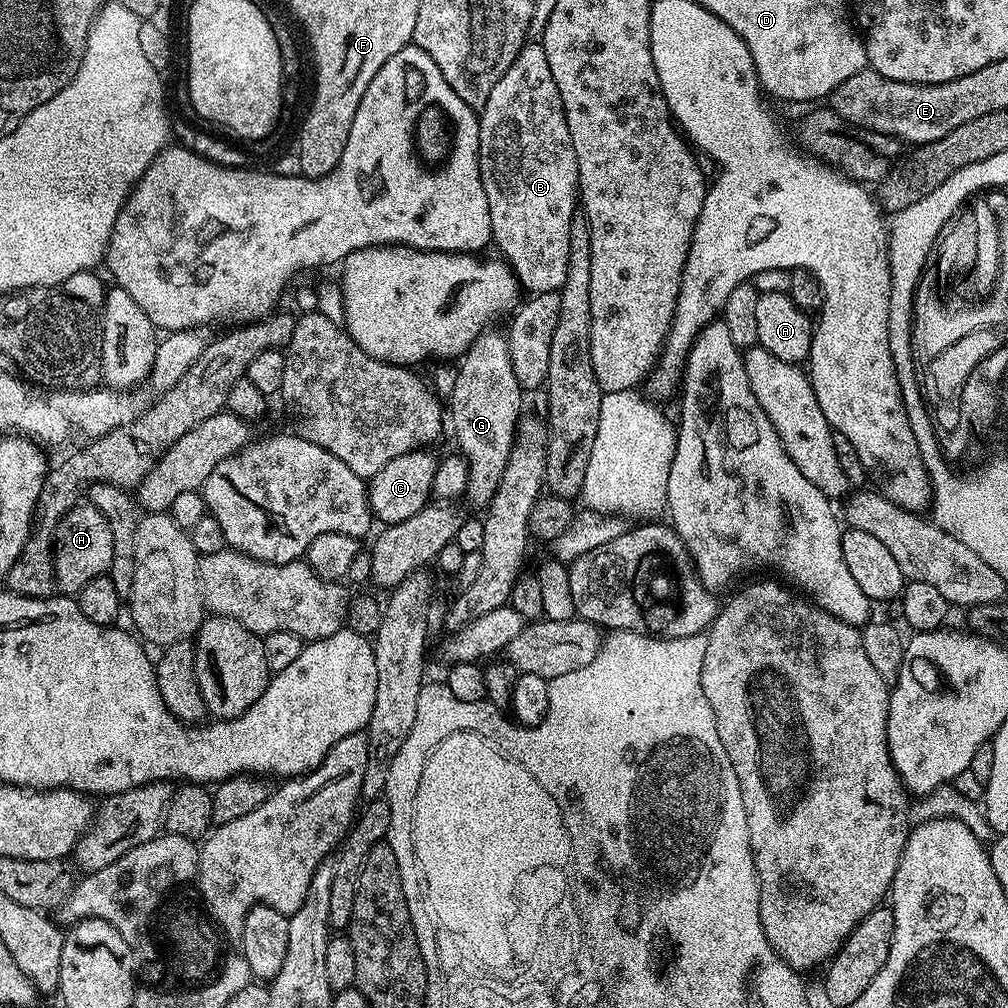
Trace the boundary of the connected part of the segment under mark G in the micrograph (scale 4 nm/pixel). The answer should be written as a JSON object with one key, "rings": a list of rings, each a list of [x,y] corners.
{"rings":[[[496,331],[483,332],[459,357],[460,369],[452,380],[450,428],[456,431],[459,455],[464,456],[468,463],[467,499],[480,506],[487,505],[498,490],[510,458],[516,426],[522,419],[520,407],[524,404],[525,396],[518,378],[514,378],[507,335],[503,331]]]}

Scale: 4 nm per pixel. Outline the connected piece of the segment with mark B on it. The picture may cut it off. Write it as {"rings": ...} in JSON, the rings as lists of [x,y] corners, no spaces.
{"rings":[[[525,43],[522,51],[516,55],[510,70],[498,78],[494,90],[490,90],[490,98],[486,98],[484,107],[479,109],[480,129],[478,130],[478,154],[480,155],[480,177],[482,190],[486,190],[486,202],[490,202],[490,226],[495,247],[500,247],[499,255],[512,267],[521,289],[529,293],[559,292],[566,282],[566,270],[570,262],[570,222],[578,210],[578,158],[574,154],[574,142],[570,138],[570,126],[566,126],[564,103],[558,94],[558,86],[554,82],[554,74],[550,74],[550,62],[546,62],[546,50],[543,43]]]}

